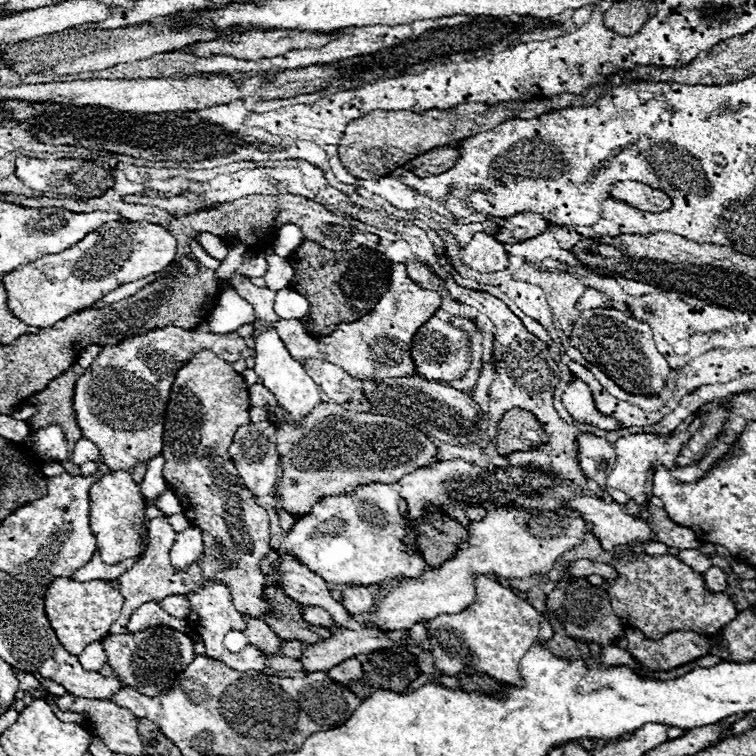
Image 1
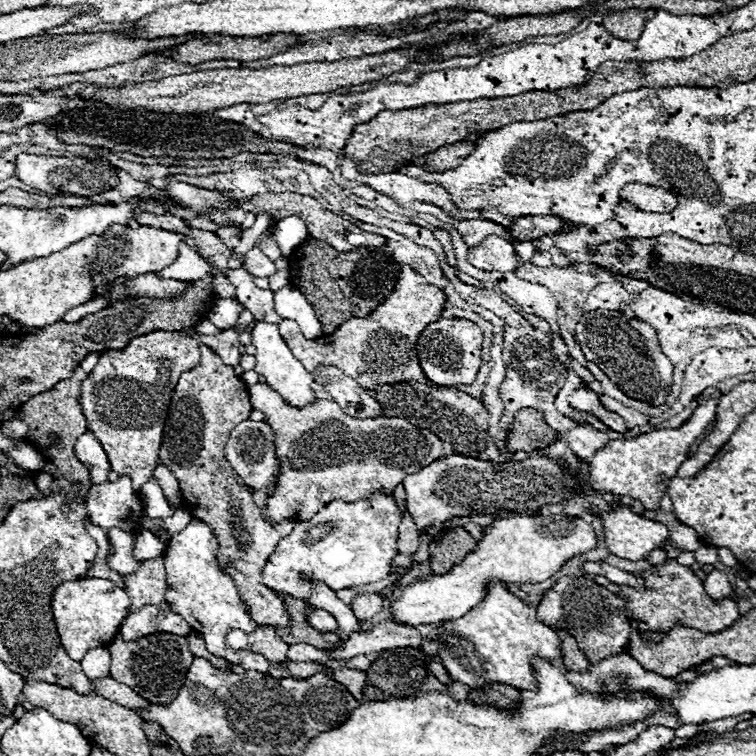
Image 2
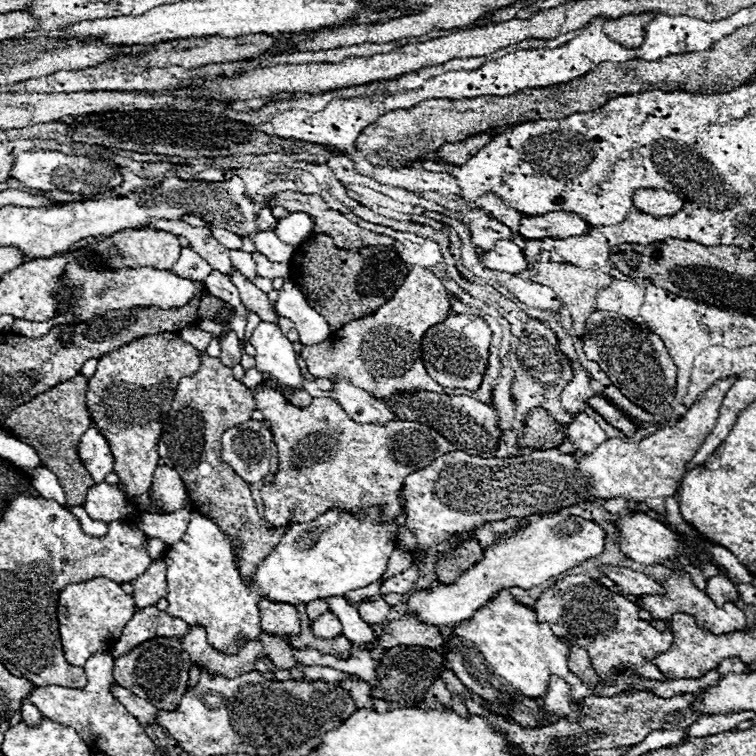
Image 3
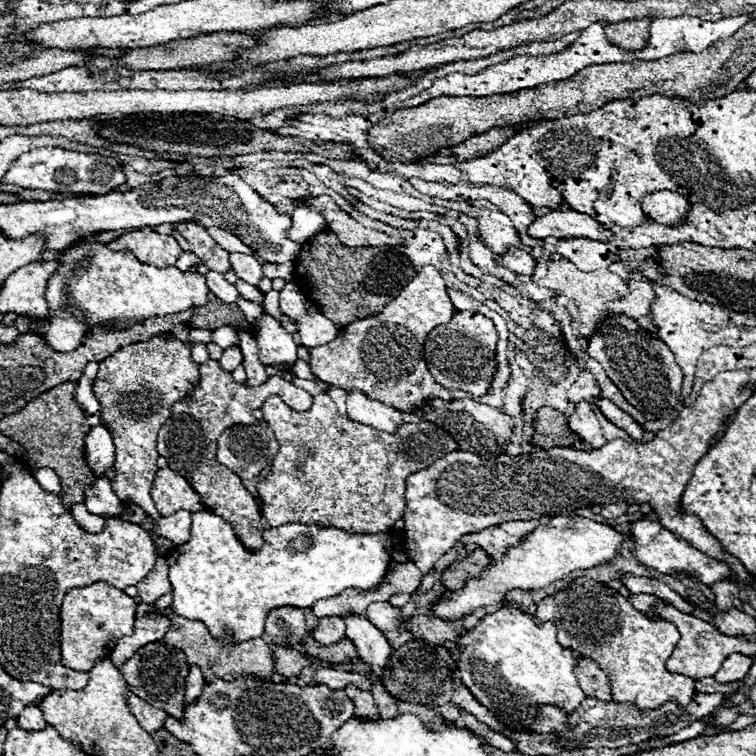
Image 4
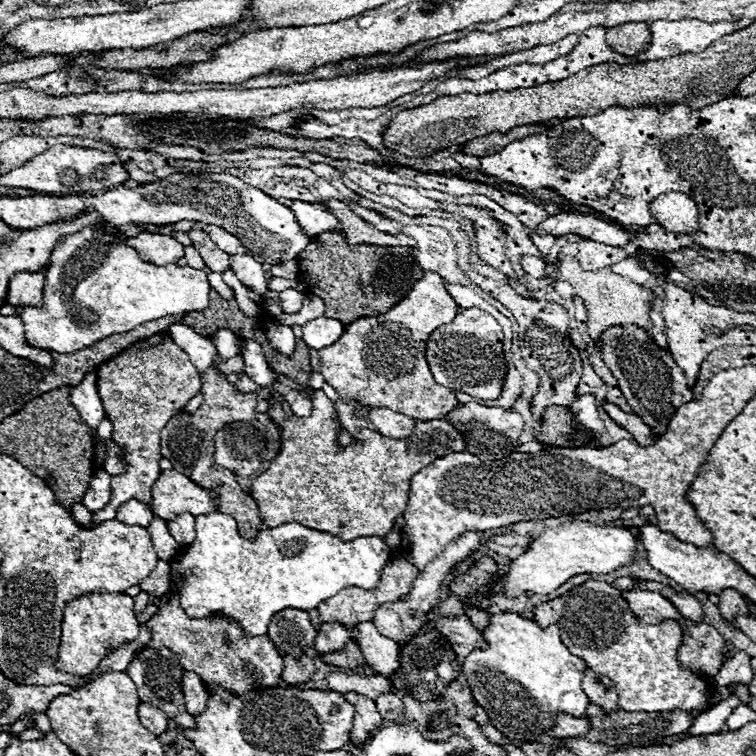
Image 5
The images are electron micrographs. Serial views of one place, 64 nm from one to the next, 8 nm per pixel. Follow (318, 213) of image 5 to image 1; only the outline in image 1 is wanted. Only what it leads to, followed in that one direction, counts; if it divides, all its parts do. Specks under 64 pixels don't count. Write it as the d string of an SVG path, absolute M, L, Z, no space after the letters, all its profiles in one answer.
M286 224L278 230L276 240L274 240L274 252L282 258L286 258L288 254L292 254L292 250L302 242L302 232L298 226L294 224Z

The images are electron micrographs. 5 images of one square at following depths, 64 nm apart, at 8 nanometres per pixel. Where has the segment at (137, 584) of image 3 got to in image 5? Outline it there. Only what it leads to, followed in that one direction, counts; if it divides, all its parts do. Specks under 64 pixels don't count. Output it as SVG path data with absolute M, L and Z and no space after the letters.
M158 560L156 568L152 571L150 576L146 576L140 584L140 590L154 596L154 598L160 598L162 594L168 592L170 588L170 565L168 562Z

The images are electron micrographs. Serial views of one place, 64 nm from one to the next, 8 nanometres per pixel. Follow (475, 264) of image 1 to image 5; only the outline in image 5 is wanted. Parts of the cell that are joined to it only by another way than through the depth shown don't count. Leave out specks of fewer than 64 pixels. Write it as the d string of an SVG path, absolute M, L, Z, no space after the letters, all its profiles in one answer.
M520 256L520 266L522 266L522 270L524 270L526 274L532 274L534 278L544 278L544 276L548 276L542 258L536 258L536 256Z

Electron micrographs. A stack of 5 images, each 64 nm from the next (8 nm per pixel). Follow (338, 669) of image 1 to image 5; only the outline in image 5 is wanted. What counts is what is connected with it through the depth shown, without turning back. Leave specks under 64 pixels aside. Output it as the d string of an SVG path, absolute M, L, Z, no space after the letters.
M346 692L346 700L354 706L354 728L352 728L350 742L362 744L368 732L382 724L382 716L378 714L376 704L366 696L360 696L356 692Z

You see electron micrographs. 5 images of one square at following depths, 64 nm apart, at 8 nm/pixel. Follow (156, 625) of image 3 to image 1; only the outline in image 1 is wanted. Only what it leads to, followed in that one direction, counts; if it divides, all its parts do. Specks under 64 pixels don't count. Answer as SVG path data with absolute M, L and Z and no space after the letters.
M146 602L142 604L132 616L130 616L130 622L128 622L128 632L136 632L136 630L144 630L144 628L152 628L156 624L164 624L164 626L170 626L170 628L176 628L184 634L190 632L190 626L188 622L182 622L182 620L176 620L172 618L170 614L166 614L158 602Z

